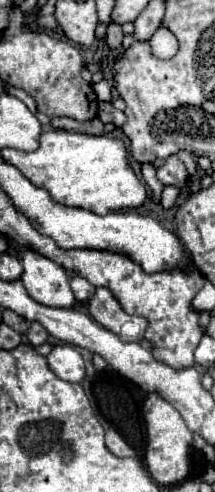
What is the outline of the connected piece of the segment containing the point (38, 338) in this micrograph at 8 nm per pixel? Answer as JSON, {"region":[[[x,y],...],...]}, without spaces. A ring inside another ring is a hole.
{"region":[[[32,323],[30,329],[26,331],[26,337],[28,337],[30,345],[42,345],[48,339],[48,333],[40,323]]]}

